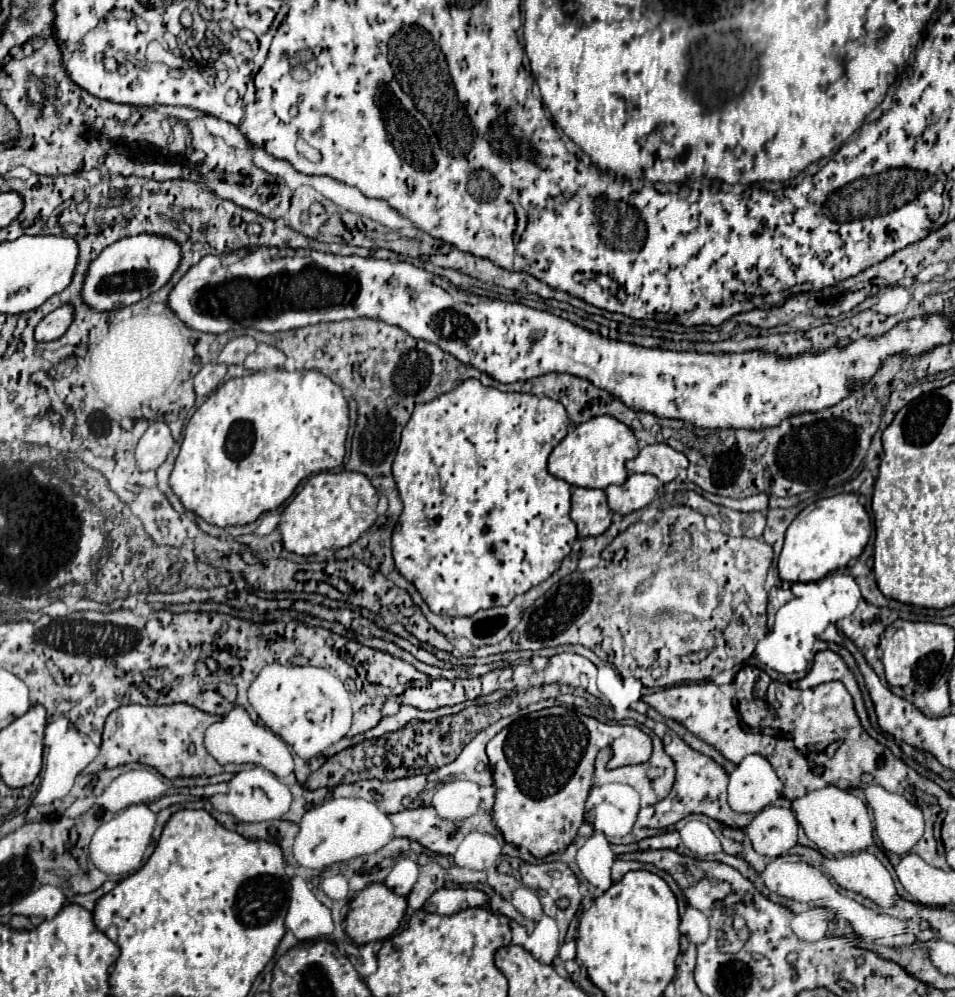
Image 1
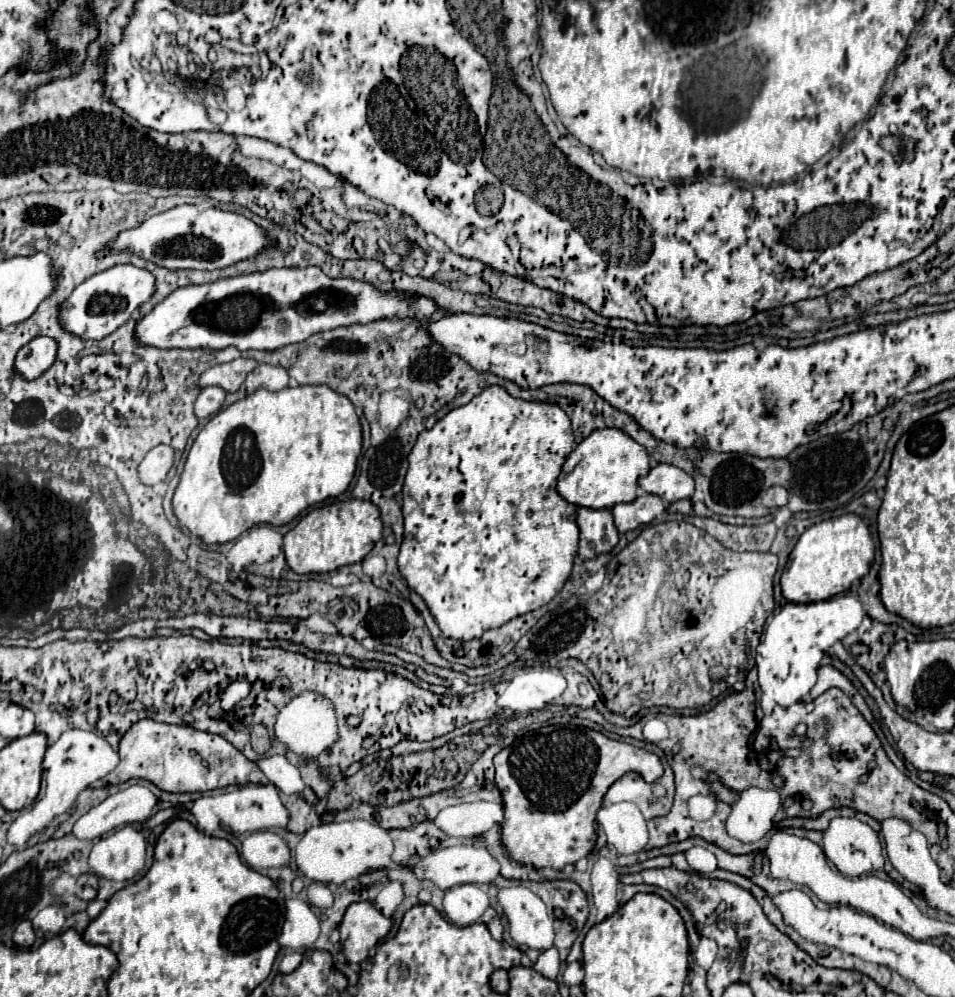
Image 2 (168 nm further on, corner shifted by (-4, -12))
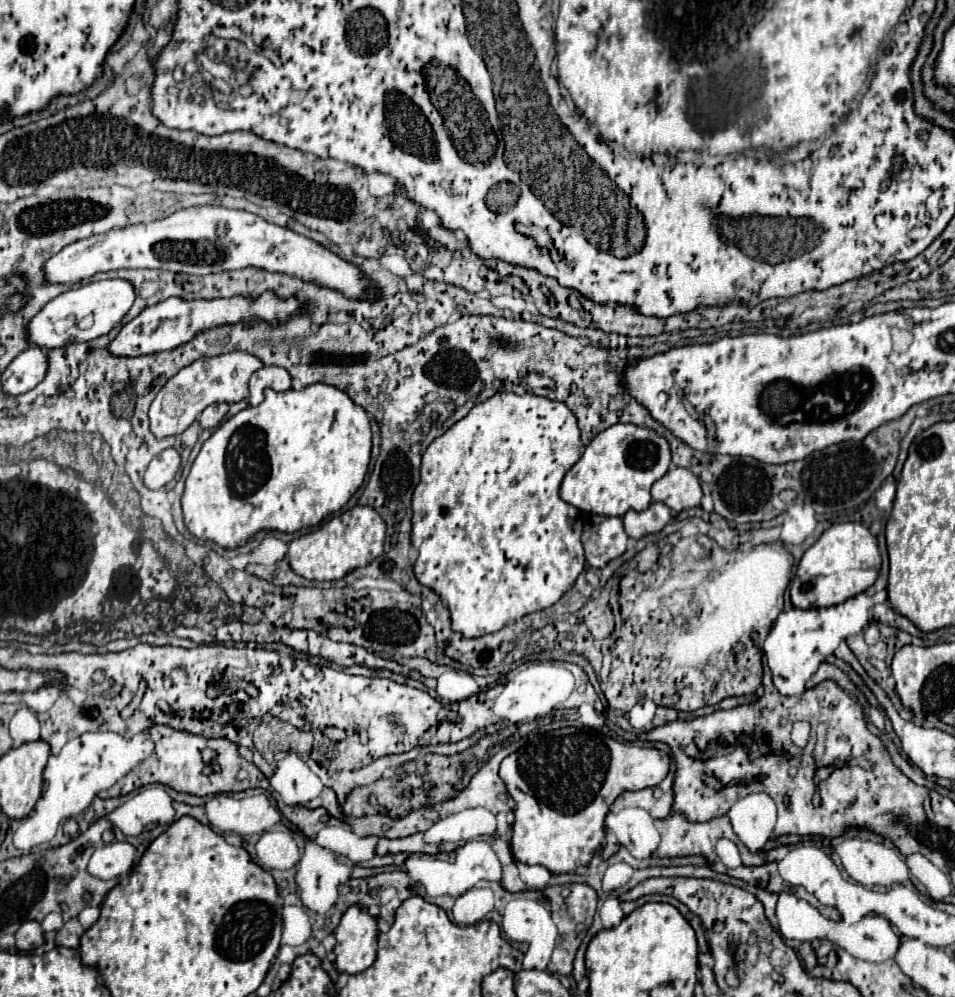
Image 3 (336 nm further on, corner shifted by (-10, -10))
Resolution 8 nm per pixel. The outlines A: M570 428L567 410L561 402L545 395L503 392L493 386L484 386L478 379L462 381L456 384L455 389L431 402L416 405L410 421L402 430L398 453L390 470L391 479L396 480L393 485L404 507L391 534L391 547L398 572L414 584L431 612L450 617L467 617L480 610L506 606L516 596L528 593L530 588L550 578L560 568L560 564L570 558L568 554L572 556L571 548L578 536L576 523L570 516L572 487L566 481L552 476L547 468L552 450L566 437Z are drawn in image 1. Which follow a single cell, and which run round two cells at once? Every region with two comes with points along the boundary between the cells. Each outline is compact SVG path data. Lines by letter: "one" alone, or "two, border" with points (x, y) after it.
A: one

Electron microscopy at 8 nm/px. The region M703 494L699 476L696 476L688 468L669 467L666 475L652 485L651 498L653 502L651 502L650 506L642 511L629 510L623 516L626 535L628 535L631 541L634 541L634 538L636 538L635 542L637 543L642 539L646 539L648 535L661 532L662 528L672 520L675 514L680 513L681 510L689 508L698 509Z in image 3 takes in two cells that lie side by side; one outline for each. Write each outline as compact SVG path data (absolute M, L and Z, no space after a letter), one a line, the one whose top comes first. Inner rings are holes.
M671 466L663 478L652 485L651 498L666 504L674 514L689 508L698 509L703 498L701 479L688 468Z
M651 502L646 510L637 511L629 510L623 516L624 528L626 535L631 541L639 542L646 539L648 535L661 532L675 516L670 508L662 502Z

